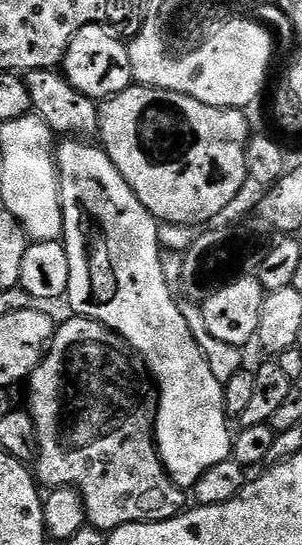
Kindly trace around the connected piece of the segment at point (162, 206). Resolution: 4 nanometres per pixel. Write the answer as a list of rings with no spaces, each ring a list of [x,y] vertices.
[[[133,85],[129,89],[125,89],[121,93],[117,93],[111,99],[106,100],[99,108],[99,129],[98,138],[101,140],[101,146],[106,151],[109,158],[113,161],[113,165],[117,165],[117,169],[128,185],[133,189],[133,193],[137,193],[137,197],[141,201],[141,205],[145,205],[145,209],[160,224],[180,223],[181,225],[189,225],[195,227],[203,223],[210,224],[211,220],[217,217],[219,213],[227,205],[233,201],[233,197],[240,193],[242,187],[249,180],[249,140],[252,138],[253,130],[247,124],[247,119],[242,110],[234,107],[214,107],[213,105],[205,105],[201,101],[197,101],[188,95],[182,95],[176,91],[162,91],[156,87],[145,87],[142,85]]]

